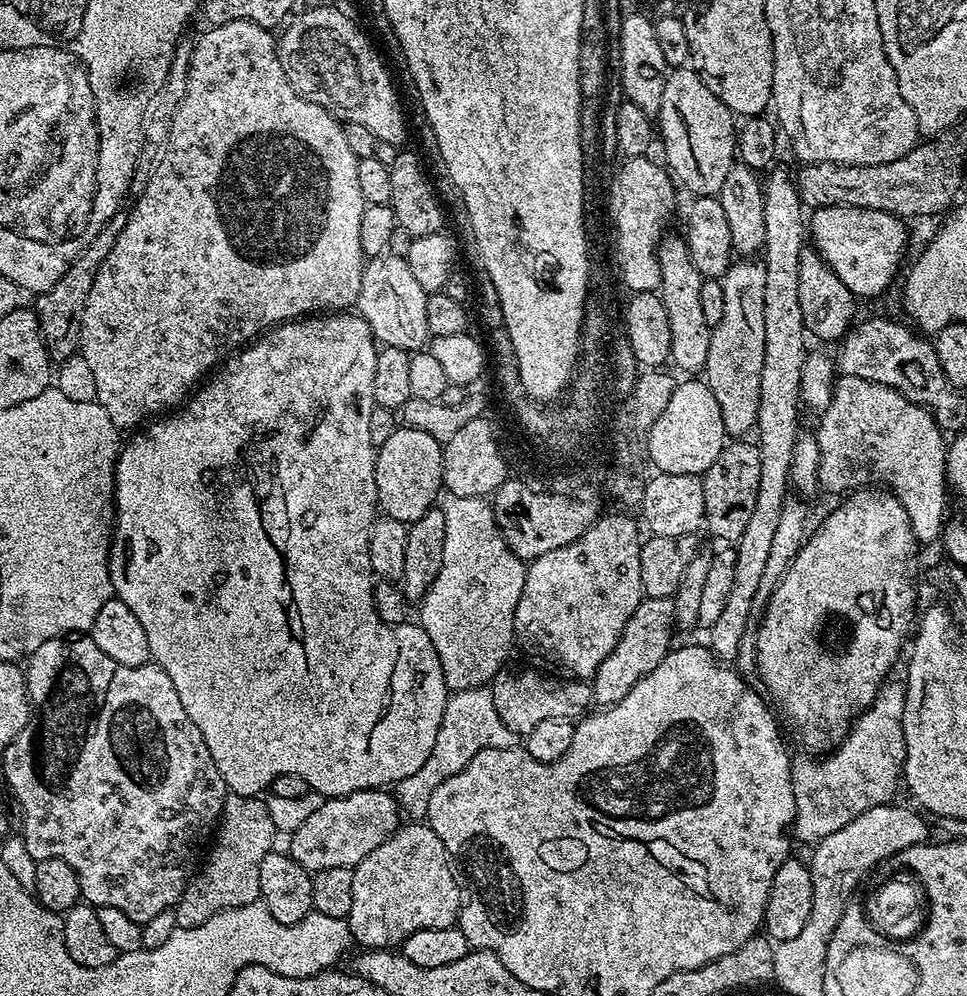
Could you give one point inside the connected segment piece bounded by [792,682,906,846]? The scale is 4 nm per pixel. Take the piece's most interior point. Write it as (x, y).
(863, 771)

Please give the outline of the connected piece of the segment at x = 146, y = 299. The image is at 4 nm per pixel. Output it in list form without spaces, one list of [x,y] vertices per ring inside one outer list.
[[[239,20],[218,24],[207,30],[209,32],[200,41],[197,39],[192,49],[186,98],[182,98],[182,106],[178,106],[178,114],[174,114],[174,130],[170,130],[166,158],[162,158],[162,166],[154,170],[143,192],[135,197],[136,205],[128,212],[128,222],[118,236],[114,250],[106,254],[106,262],[102,262],[96,271],[90,298],[86,298],[78,352],[86,358],[98,382],[95,403],[102,405],[106,414],[110,414],[110,422],[114,422],[114,426],[121,430],[135,429],[149,418],[159,417],[183,404],[210,370],[265,330],[305,314],[351,309],[362,286],[366,257],[358,234],[362,231],[365,202],[362,189],[358,187],[358,160],[354,150],[350,150],[346,143],[344,124],[323,103],[315,104],[302,98],[294,86],[290,86],[278,55],[277,37],[269,29],[254,22]]]

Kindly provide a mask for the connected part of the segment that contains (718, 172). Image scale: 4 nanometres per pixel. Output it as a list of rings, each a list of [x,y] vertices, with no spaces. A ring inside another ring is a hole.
[[[691,66],[669,71],[658,113],[658,136],[664,139],[663,159],[666,167],[683,191],[685,188],[692,192],[693,197],[719,197],[722,181],[738,160],[737,131],[738,124],[731,110],[718,98],[714,98],[714,94],[710,94],[710,86],[702,82]]]

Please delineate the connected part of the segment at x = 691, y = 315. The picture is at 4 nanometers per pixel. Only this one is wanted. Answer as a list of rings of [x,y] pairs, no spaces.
[[[668,234],[660,241],[656,250],[656,256],[660,260],[660,286],[658,295],[660,301],[666,306],[666,318],[670,318],[670,357],[671,363],[677,364],[684,374],[703,373],[706,354],[710,354],[710,338],[712,329],[702,314],[702,301],[696,294],[696,283],[702,279],[697,268],[690,268],[690,262],[686,262],[684,252],[680,252],[680,244],[676,242],[676,234]]]

